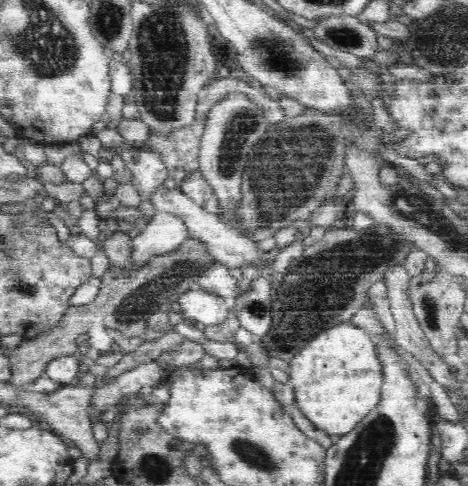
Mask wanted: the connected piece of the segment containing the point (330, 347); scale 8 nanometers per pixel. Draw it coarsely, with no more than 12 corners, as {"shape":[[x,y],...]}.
{"shape":[[351,322],[290,360],[292,403],[348,434],[381,400],[375,343]]}

